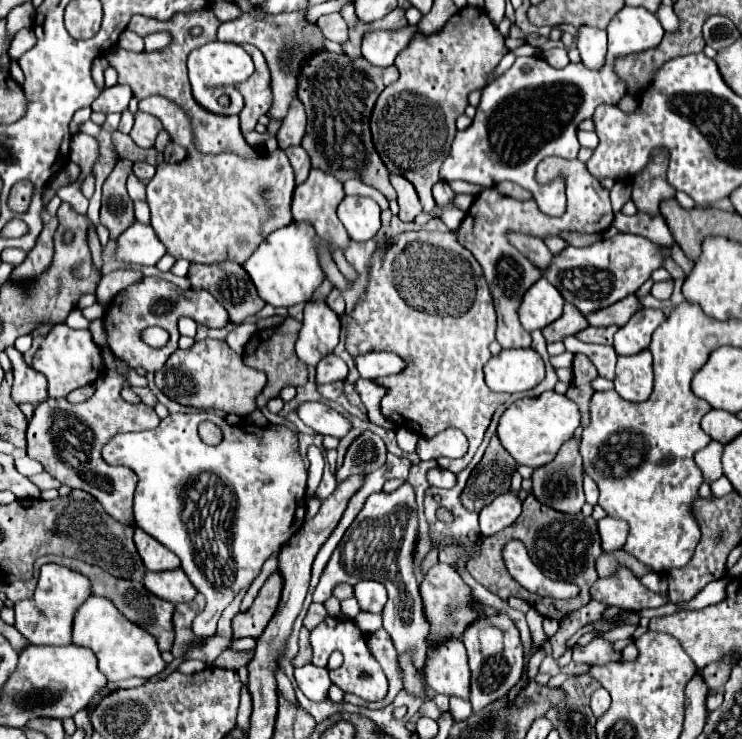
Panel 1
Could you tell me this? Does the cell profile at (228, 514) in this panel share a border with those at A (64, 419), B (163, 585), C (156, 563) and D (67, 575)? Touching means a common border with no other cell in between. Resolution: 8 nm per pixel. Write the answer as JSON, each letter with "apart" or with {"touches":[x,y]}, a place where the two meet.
{"A":{"touches":[126,465]},"B":{"touches":[189,579]},"C":{"touches":[161,543]},"D":"apart"}

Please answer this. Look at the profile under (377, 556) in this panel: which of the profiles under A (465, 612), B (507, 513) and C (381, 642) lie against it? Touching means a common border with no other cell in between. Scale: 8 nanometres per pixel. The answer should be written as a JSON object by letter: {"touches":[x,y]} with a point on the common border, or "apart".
{"A":{"touches":[424,618]},"B":"apart","C":{"touches":[391,639]}}

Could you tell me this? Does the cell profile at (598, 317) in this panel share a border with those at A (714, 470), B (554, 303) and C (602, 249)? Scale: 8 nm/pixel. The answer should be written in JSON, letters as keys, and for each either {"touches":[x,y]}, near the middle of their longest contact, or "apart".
{"A":"apart","B":"apart","C":{"touches":[610,305]}}

